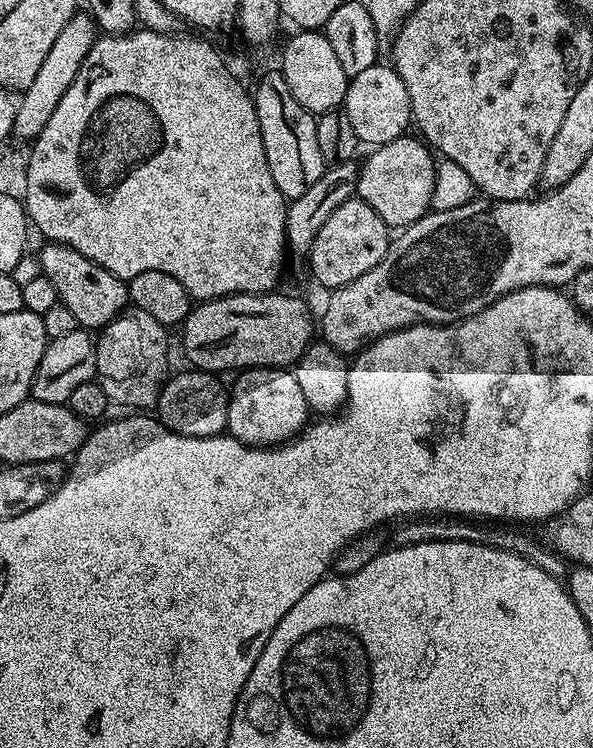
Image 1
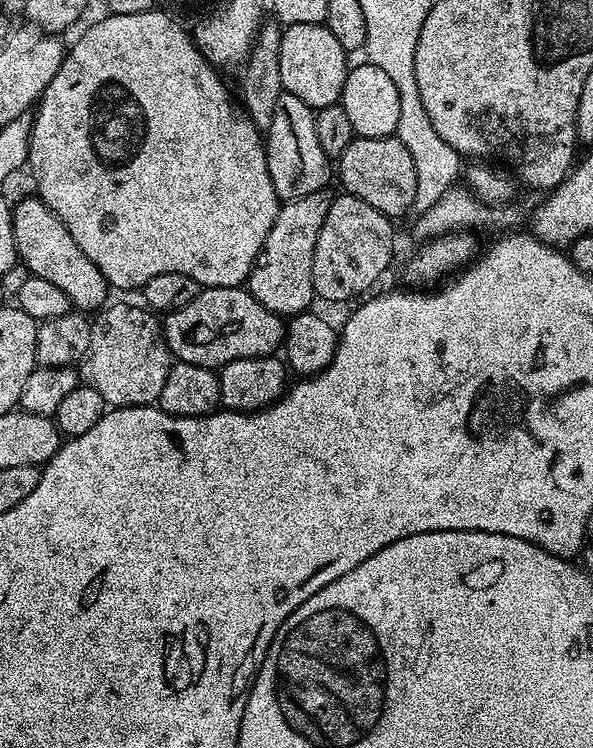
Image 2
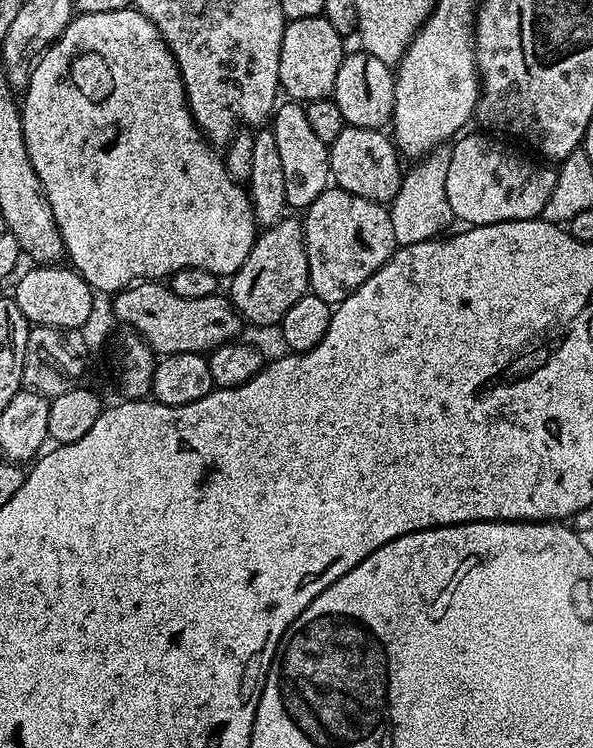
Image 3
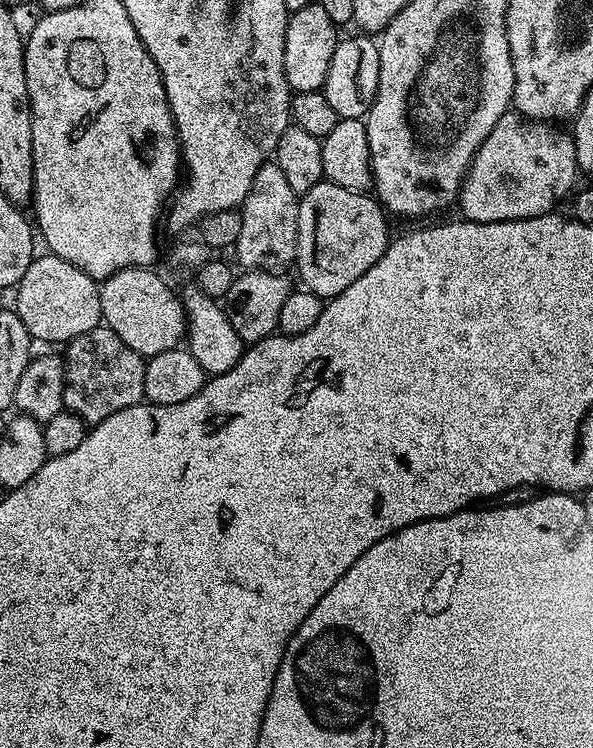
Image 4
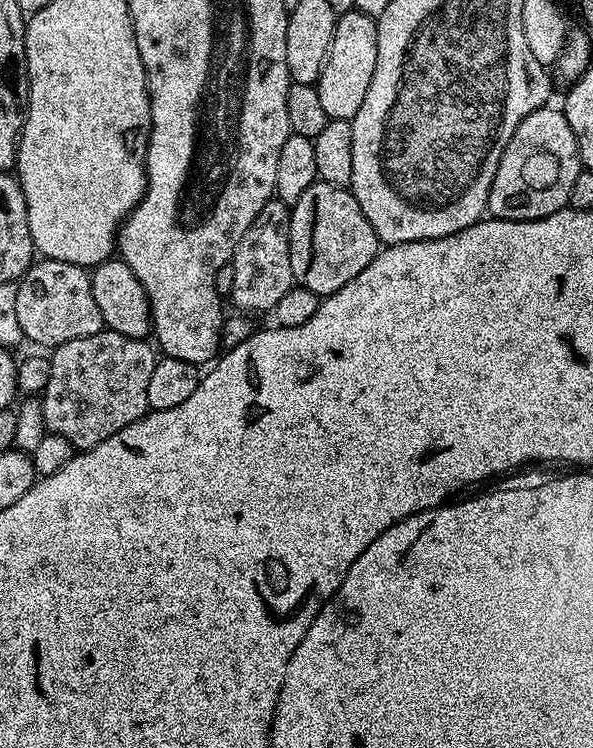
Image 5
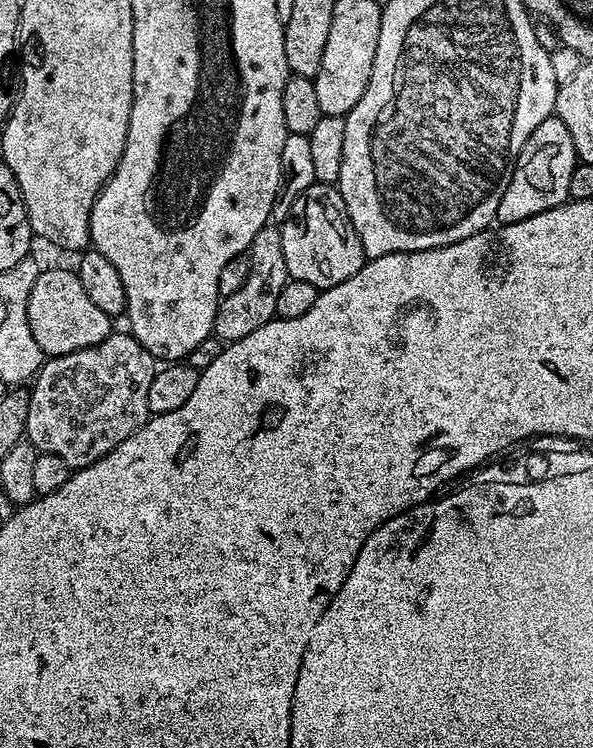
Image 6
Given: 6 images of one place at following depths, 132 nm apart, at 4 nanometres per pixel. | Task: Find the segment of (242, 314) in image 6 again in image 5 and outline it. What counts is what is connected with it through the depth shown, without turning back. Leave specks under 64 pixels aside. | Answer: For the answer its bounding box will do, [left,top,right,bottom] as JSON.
[230,200,294,314]

